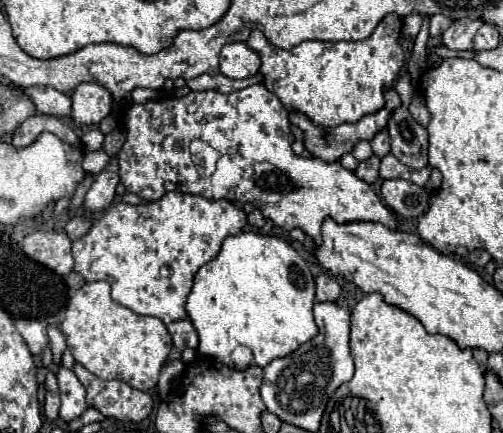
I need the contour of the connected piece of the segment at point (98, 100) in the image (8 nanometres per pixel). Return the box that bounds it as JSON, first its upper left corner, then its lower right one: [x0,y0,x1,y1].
[72,84,112,126]

